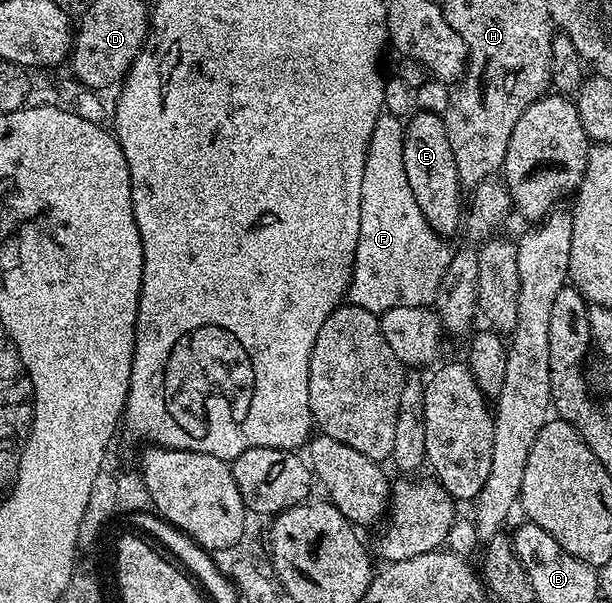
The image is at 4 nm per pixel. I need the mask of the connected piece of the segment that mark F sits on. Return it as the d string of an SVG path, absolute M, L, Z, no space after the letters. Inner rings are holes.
M384 110L373 126L365 158L360 196L360 236L354 252L348 300L374 315L395 306L422 308L433 305L454 251L450 242L437 236L419 212L404 171L404 132L403 119L390 110Z

